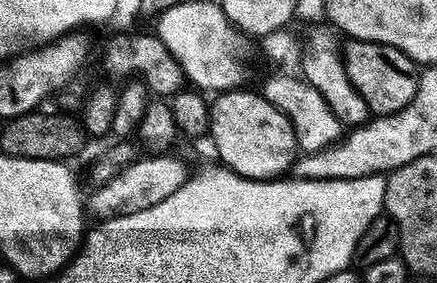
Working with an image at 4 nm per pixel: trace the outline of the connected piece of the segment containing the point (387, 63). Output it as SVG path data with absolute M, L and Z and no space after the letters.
M349 40L344 43L343 57L347 76L351 84L355 84L359 96L363 96L370 115L394 114L411 104L417 91L419 66L403 52L399 52L399 48L378 42Z

